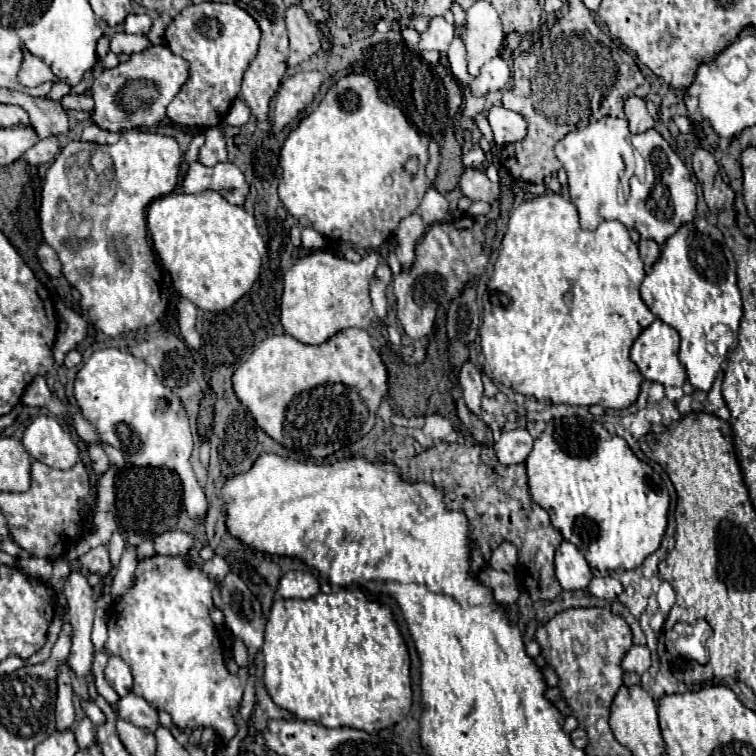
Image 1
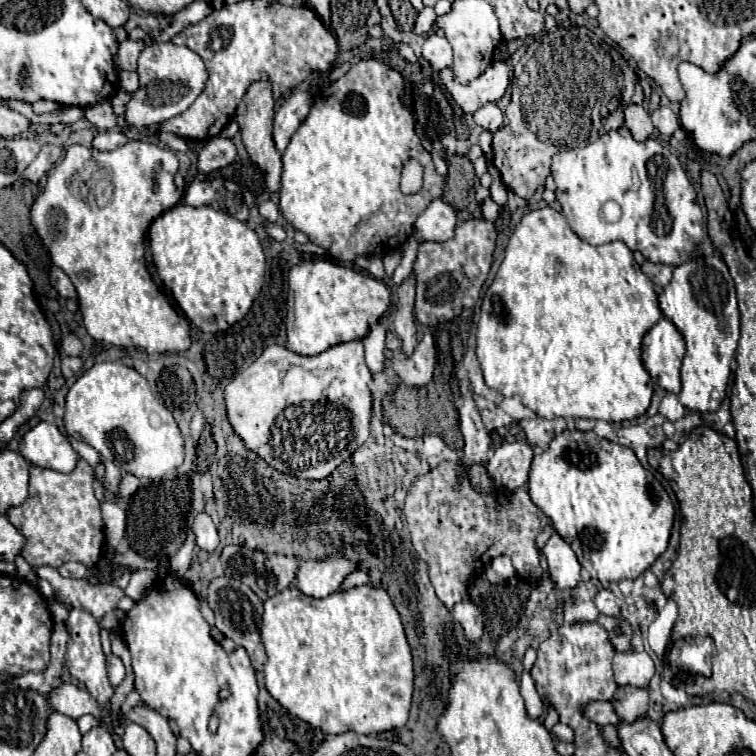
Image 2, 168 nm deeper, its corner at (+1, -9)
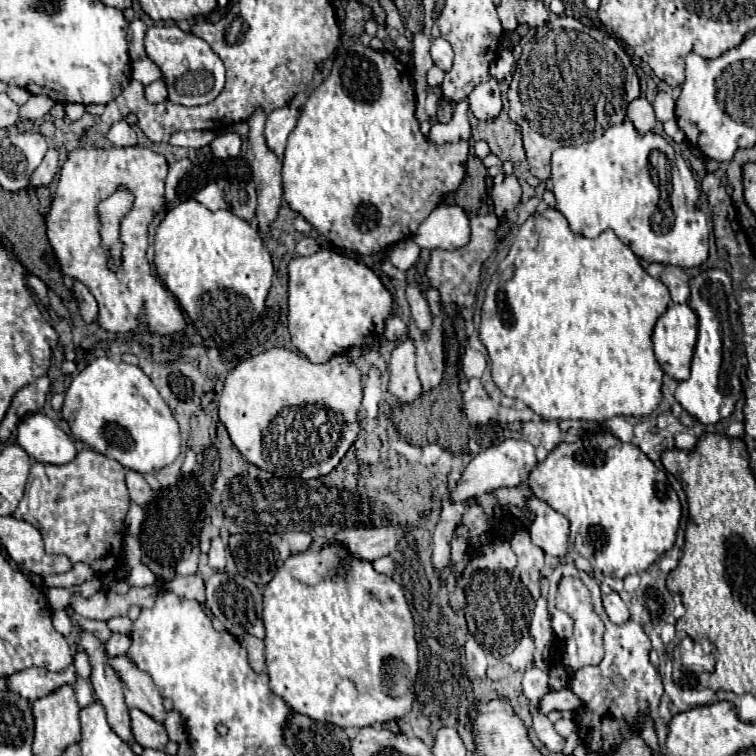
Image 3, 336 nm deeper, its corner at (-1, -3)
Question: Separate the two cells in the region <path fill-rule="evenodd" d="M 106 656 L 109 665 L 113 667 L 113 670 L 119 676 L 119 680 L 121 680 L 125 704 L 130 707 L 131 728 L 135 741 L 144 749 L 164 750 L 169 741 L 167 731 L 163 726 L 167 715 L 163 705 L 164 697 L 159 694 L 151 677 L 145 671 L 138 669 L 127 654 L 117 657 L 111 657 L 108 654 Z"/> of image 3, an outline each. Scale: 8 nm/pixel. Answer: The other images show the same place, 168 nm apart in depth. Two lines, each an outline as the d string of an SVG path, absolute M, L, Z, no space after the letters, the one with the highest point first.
M106 654L107 661L121 680L123 696L127 707L140 709L153 719L165 722L166 710L164 697L159 694L151 677L137 668L127 654L111 657Z
M130 708L130 720L133 736L139 745L144 749L165 749L169 737L163 722L136 708Z

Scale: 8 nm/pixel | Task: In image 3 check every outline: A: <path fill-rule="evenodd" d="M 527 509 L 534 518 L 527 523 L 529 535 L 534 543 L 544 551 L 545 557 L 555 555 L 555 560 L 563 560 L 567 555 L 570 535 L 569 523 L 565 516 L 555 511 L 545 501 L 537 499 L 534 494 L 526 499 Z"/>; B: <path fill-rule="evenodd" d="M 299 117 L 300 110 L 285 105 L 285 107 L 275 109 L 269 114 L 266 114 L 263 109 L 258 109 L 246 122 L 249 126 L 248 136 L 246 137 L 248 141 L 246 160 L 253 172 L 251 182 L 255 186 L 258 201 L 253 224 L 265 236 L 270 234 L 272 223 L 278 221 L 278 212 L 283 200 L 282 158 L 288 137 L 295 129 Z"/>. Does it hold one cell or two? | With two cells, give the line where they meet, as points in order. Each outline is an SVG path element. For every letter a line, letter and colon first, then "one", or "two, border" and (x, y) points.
A: one
B: two, border (267, 114), (262, 132), (264, 142), (281, 159)

